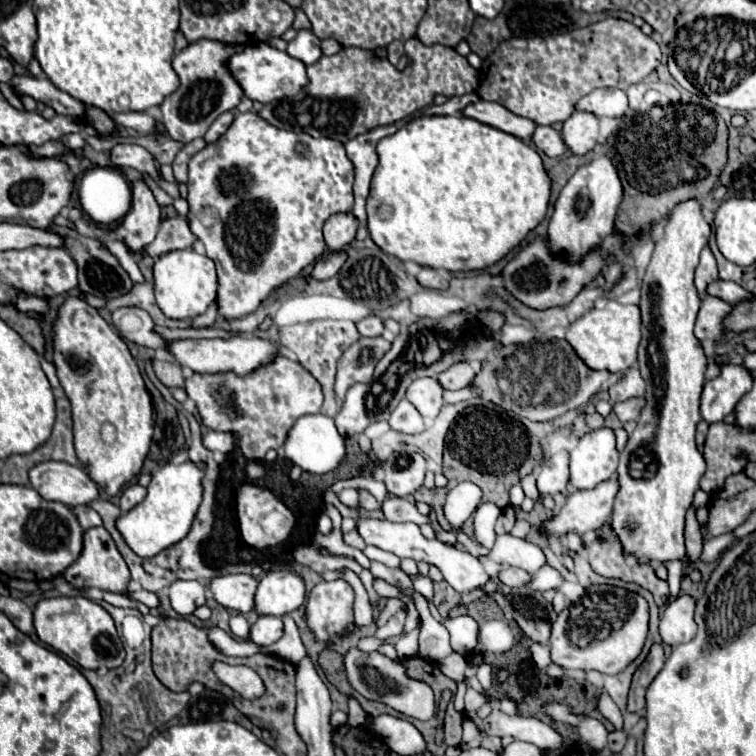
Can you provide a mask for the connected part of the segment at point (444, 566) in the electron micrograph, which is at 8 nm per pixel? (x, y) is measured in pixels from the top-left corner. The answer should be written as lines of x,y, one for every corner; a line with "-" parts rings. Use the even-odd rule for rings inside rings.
359,519
357,527
359,527
359,533
367,545
375,545
383,551
391,551
401,559
411,557
415,561
427,561
429,565
439,567
445,581
459,593
471,593
473,589
479,589
489,581
489,575
477,557
473,557
467,551
447,547
439,541
427,541
421,535
419,525
415,525
415,523
391,523
391,521
381,521
381,519

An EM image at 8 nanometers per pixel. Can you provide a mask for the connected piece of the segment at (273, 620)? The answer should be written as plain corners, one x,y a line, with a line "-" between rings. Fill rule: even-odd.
263,615
251,627
251,641
257,645
271,645
283,637
283,621
279,617

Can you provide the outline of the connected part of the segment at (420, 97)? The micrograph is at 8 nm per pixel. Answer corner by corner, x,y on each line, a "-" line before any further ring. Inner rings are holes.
411,37
405,41
405,55
409,65
403,71
391,65
387,57
379,57
369,49
343,47
331,57
323,55
307,67
311,81
307,87
291,99
263,105
259,115
287,131
303,131
313,137
329,137
347,143
373,127
417,117
423,107
433,105
435,95
467,95
479,87
479,71
475,71
453,47
421,45
417,37

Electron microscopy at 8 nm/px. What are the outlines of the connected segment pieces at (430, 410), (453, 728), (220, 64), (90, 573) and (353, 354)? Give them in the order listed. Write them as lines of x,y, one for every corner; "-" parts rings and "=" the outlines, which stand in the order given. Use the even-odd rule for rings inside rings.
435,377
415,379
407,387
407,399
417,407
423,417
435,417
443,405
443,387
=
449,703
447,715
445,715
445,745
459,747
461,733
463,733
463,719
465,719
465,715
461,711
457,711
453,707
453,703
=
201,39
195,43
189,43
185,49
175,53
173,57
173,69
179,75
179,89
165,97
161,103
161,121
167,127
167,133
181,143
189,143
197,137
203,137
209,129
209,125
225,111
231,111
239,105
243,97
241,85
237,85
237,79
229,73
227,61
233,53
237,53
237,45
229,45
225,41
209,41
=
93,527
93,529
87,529
85,531
85,537
83,537
83,553
63,573
63,577
65,577
67,583
71,583
73,587
79,587
79,589
97,587
97,589
103,589
103,591
127,595
127,583
129,583
129,577
131,575
129,575
129,567
127,567
125,559
117,551
115,541
107,533
107,529
105,527
=
361,337
357,343
353,343
337,365
337,381
335,381
335,393
339,399
345,397
347,389
353,383
371,381
377,361
389,351
391,341
383,337

